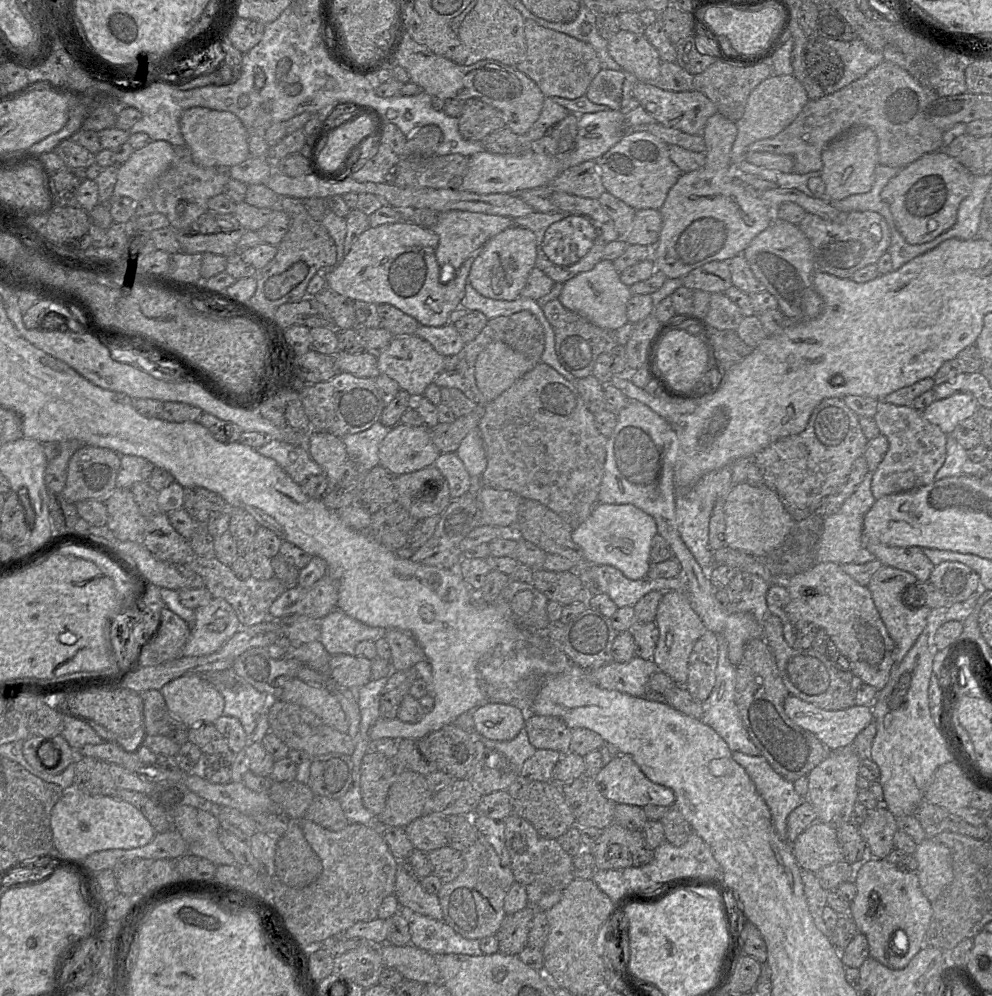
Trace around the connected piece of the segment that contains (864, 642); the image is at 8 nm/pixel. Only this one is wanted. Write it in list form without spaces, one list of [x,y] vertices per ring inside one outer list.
[[[833,562],[817,563],[807,571],[796,574],[787,579],[785,581],[785,586],[788,590],[791,602],[793,602],[795,607],[797,607],[798,611],[803,616],[803,618],[809,623],[813,624],[814,626],[823,629],[824,632],[829,636],[831,641],[836,646],[836,650],[848,660],[849,670],[853,673],[853,675],[859,677],[863,683],[874,687],[878,692],[881,691],[882,688],[884,688],[884,686],[887,684],[891,671],[894,667],[894,660],[892,657],[892,652],[894,650],[894,641],[889,636],[886,626],[884,625],[875,607],[870,590],[865,586],[859,585],[856,581],[854,581],[848,574],[846,574],[842,570],[840,564]]]

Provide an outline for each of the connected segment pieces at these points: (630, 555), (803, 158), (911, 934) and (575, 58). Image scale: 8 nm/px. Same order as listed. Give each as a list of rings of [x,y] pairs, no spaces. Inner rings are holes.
[[[597,503],[590,516],[572,531],[571,537],[583,551],[586,561],[595,565],[610,565],[622,572],[630,580],[644,578],[650,567],[649,555],[653,537],[658,534],[655,520],[632,504]]]
[[[883,61],[864,76],[832,94],[825,94],[815,100],[809,99],[795,120],[777,135],[751,143],[748,151],[770,152],[790,155],[794,159],[793,172],[805,174],[820,171],[823,167],[822,152],[825,147],[854,126],[867,126],[873,129],[878,138],[878,161],[880,165],[904,168],[922,156],[943,148],[943,131],[931,123],[927,108],[938,98],[931,88],[921,85],[902,67]]]
[[[867,857],[856,866],[853,877],[856,886],[856,896],[850,903],[850,915],[857,925],[858,931],[863,933],[868,941],[869,956],[892,970],[905,968],[912,958],[924,947],[924,938],[932,917],[932,904],[920,889],[916,872],[904,872],[896,867],[896,864],[886,859]],[[903,939],[906,945],[900,954],[887,954],[887,942],[898,944]]]
[[[525,19],[524,21],[524,34],[527,44],[527,54],[526,58],[516,65],[518,71],[532,79],[545,97],[552,98],[557,96],[566,99],[576,99],[586,94],[590,83],[601,70],[599,57],[590,44],[567,34],[540,26],[530,19]]]

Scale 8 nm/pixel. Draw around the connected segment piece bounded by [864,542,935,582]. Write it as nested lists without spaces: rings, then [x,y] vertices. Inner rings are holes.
[[[864,542],[864,547],[872,553],[877,560],[879,560],[884,566],[890,566],[902,571],[906,571],[916,577],[918,582],[927,582],[931,575],[934,565],[923,553],[922,549],[919,547],[896,547],[887,546],[879,543],[866,543]]]

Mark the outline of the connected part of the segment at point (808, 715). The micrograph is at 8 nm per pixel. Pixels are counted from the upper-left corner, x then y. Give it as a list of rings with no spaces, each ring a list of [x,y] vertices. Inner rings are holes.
[[[790,694],[784,701],[784,711],[796,725],[814,734],[830,751],[851,747],[855,737],[873,721],[871,705],[827,711]]]

